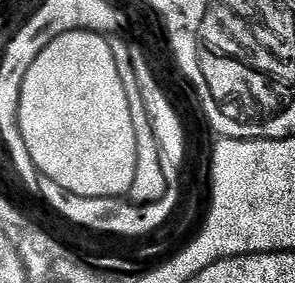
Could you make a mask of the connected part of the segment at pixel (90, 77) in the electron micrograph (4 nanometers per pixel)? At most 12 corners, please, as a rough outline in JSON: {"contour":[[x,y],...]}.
{"contour":[[108,37],[27,68],[17,119],[40,177],[120,198],[135,131]]}

